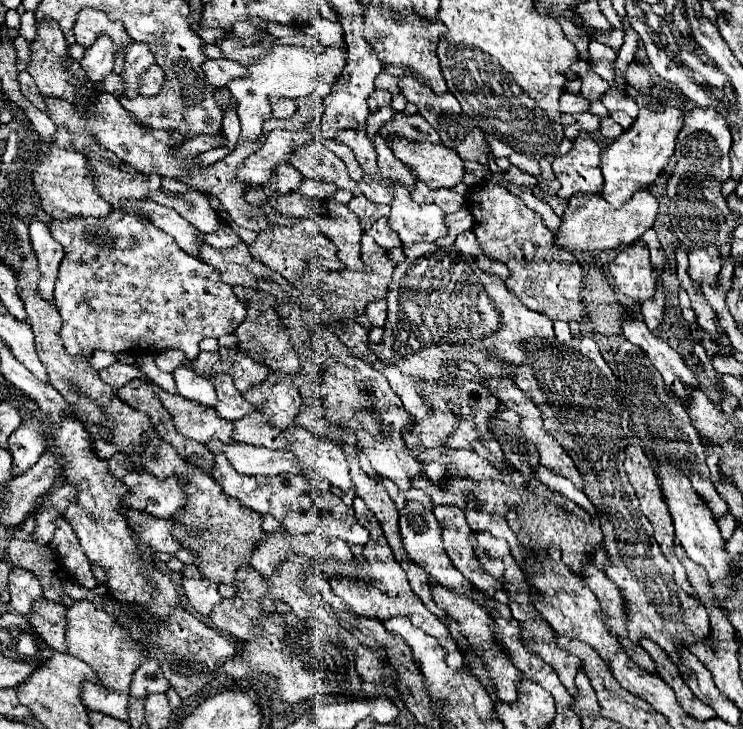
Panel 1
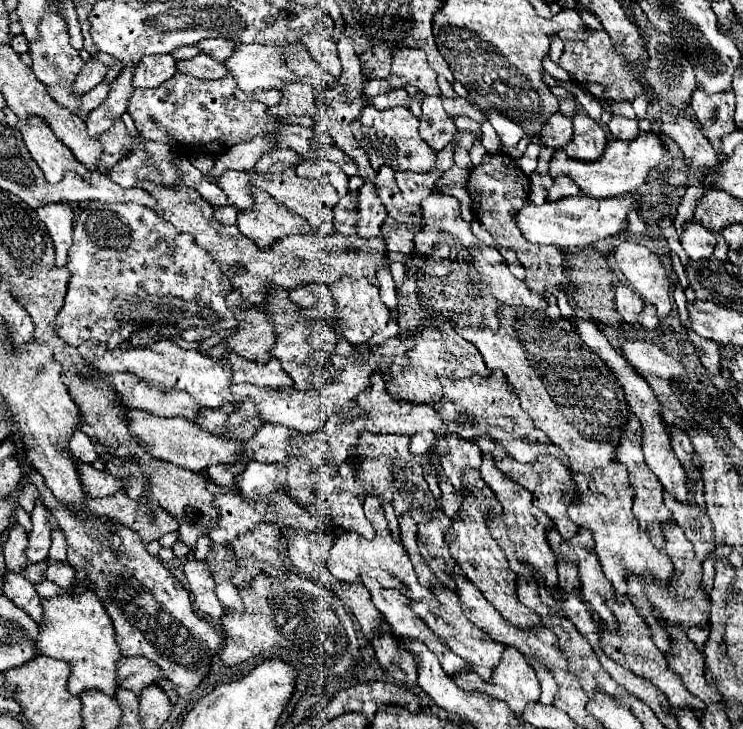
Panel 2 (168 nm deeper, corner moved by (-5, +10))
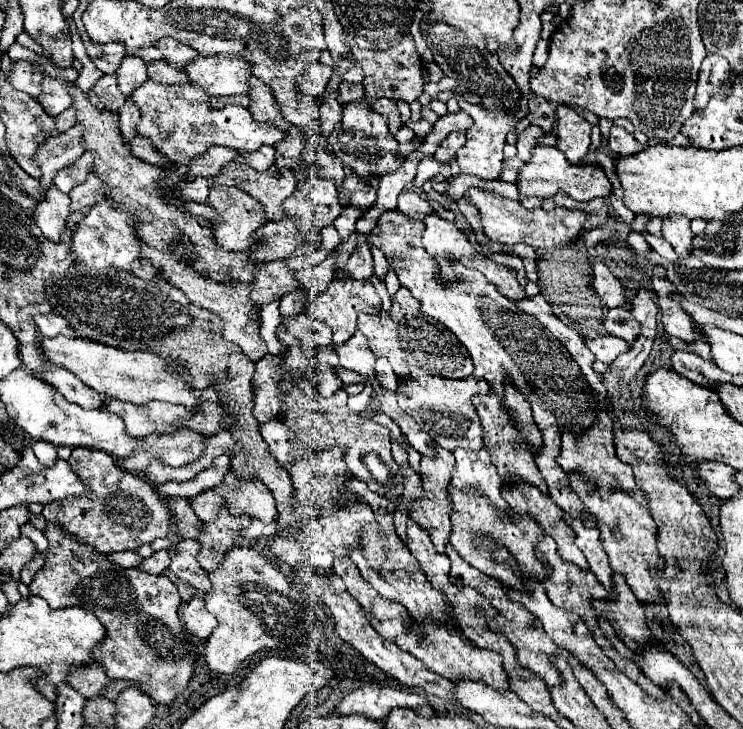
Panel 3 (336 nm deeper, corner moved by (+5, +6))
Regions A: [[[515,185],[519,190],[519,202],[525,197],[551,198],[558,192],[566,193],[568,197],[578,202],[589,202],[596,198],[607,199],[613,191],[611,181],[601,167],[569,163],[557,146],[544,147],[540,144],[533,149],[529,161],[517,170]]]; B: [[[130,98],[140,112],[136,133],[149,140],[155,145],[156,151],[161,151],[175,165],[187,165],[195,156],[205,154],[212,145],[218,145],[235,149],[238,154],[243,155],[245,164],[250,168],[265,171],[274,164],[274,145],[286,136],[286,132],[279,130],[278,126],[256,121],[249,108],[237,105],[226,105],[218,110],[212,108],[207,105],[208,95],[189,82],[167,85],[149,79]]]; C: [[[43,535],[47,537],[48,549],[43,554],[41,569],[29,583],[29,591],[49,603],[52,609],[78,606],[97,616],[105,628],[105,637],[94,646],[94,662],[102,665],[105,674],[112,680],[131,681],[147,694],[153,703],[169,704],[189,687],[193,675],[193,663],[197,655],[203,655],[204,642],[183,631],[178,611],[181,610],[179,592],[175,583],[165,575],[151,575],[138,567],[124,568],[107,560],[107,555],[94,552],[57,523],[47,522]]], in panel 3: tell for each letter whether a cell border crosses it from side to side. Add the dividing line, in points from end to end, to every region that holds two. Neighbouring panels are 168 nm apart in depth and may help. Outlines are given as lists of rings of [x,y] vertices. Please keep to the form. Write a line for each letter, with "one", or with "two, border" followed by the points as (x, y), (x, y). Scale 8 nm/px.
A: one
B: two, border (273, 146), (263, 144), (254, 150), (245, 151), (242, 154)
C: one

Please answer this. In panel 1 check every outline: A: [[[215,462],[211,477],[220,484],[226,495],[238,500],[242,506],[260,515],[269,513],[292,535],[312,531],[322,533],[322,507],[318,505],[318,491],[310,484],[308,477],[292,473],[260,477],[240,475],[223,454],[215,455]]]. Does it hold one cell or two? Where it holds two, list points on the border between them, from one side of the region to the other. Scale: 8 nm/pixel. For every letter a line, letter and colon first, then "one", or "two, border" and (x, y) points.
A: one

